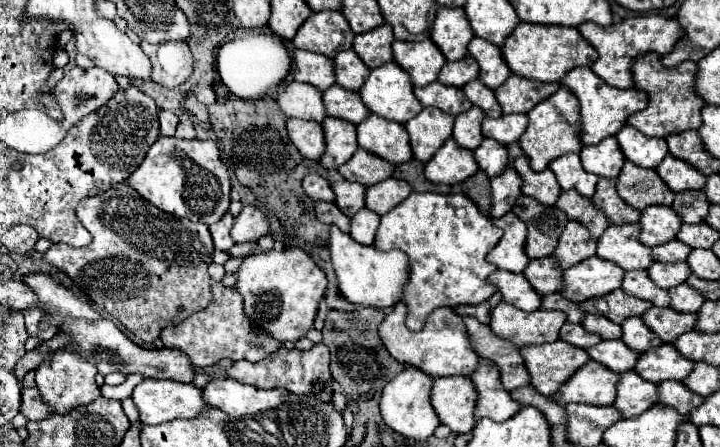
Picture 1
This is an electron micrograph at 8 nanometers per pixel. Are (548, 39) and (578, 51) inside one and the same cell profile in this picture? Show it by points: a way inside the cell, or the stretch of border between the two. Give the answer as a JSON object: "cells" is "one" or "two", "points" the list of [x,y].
{"cells":"one","points":[[569,44]]}

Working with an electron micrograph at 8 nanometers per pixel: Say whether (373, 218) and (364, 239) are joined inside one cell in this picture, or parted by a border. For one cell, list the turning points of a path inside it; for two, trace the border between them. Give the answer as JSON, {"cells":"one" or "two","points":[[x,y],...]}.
{"cells":"one","points":[[365,226]]}

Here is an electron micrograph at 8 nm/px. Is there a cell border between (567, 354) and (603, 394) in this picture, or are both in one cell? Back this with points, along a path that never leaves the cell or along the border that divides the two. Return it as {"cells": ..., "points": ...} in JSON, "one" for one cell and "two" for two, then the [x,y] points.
{"cells":"two","points":[[550,396],[556,393],[559,387],[565,381],[568,381],[568,378],[572,377],[577,369],[580,369],[590,360]]}

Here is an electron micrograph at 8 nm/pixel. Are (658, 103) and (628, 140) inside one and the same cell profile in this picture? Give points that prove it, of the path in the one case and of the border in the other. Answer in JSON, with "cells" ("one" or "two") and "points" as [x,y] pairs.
{"cells":"two","points":[[626,124],[630,125],[632,128],[638,129],[641,133],[643,133],[643,135],[646,135],[647,137],[666,139]]}

